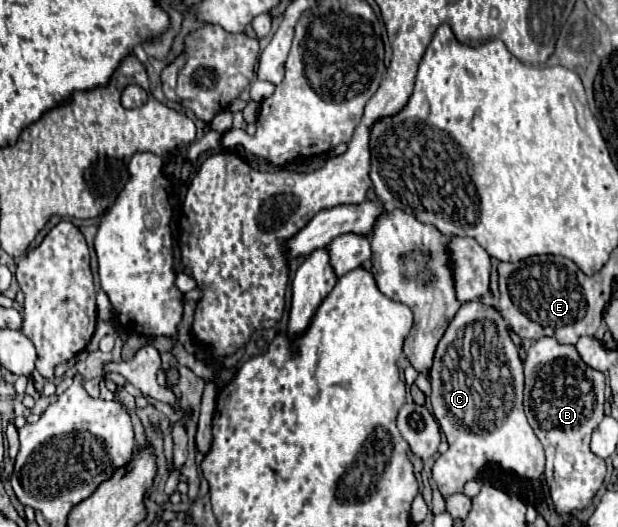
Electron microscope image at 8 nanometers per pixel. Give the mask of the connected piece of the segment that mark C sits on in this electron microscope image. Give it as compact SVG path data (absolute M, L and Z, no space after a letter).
M479 300L461 304L455 318L449 322L443 338L437 344L433 368L429 370L431 380L431 406L443 434L447 436L447 452L441 454L433 466L433 480L439 492L447 498L451 494L463 492L467 480L473 480L485 464L499 464L505 470L517 472L523 478L539 478L545 470L543 446L531 430L523 412L523 362L517 354L515 344L509 338L509 328L503 316L481 304Z

